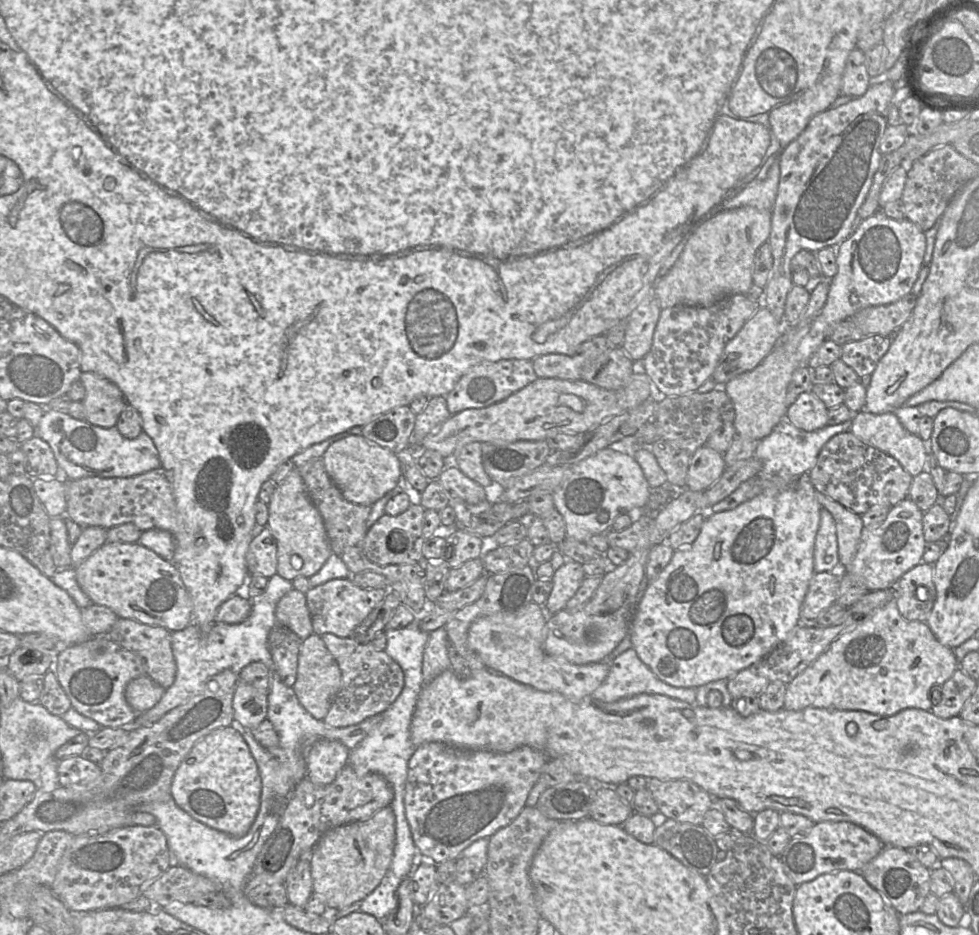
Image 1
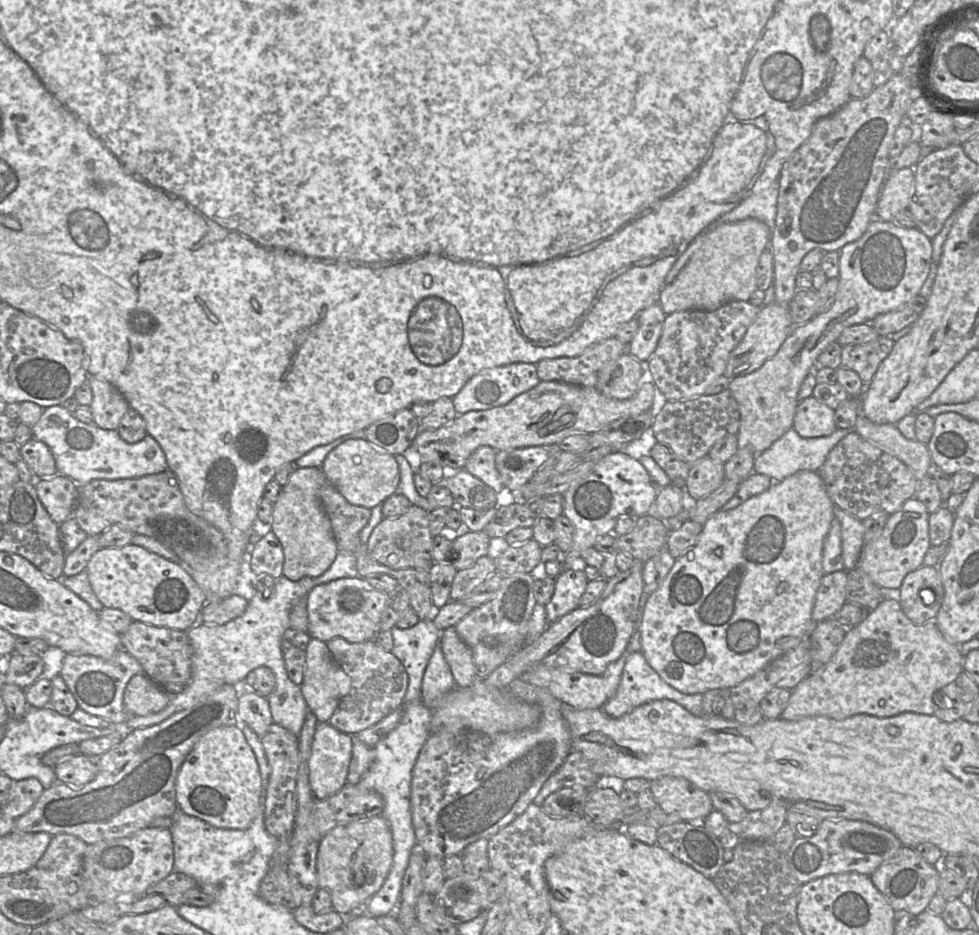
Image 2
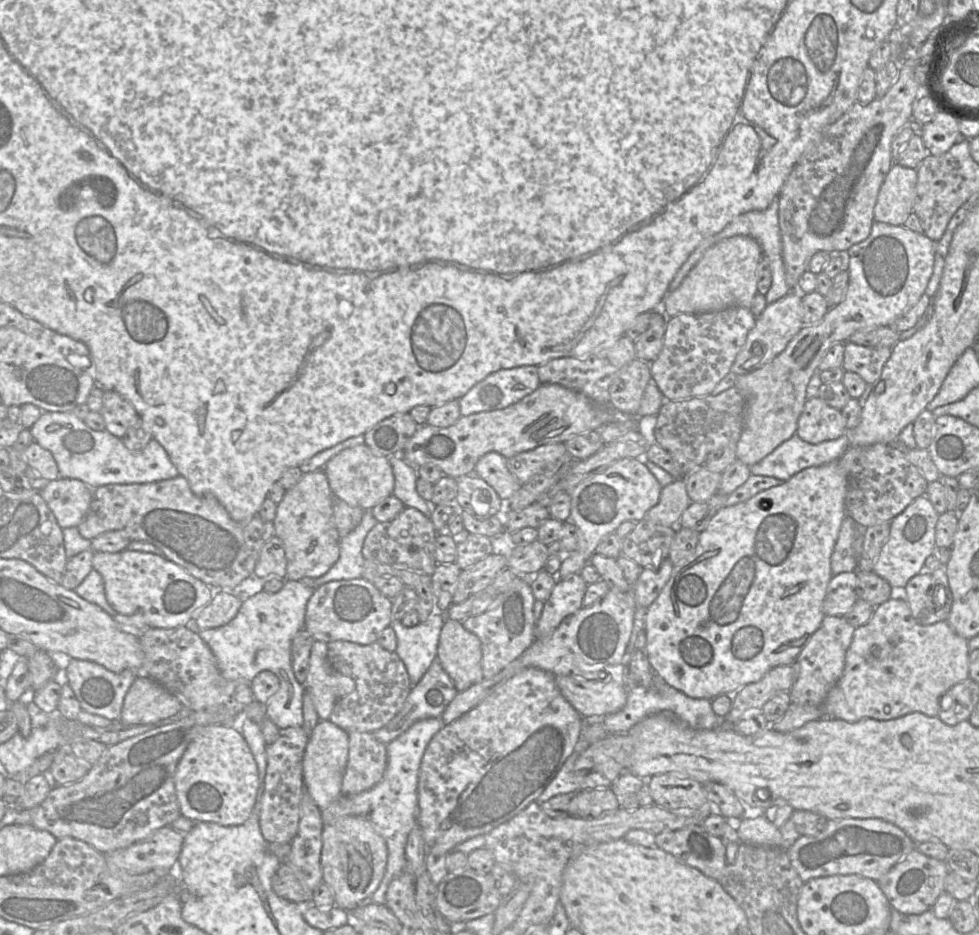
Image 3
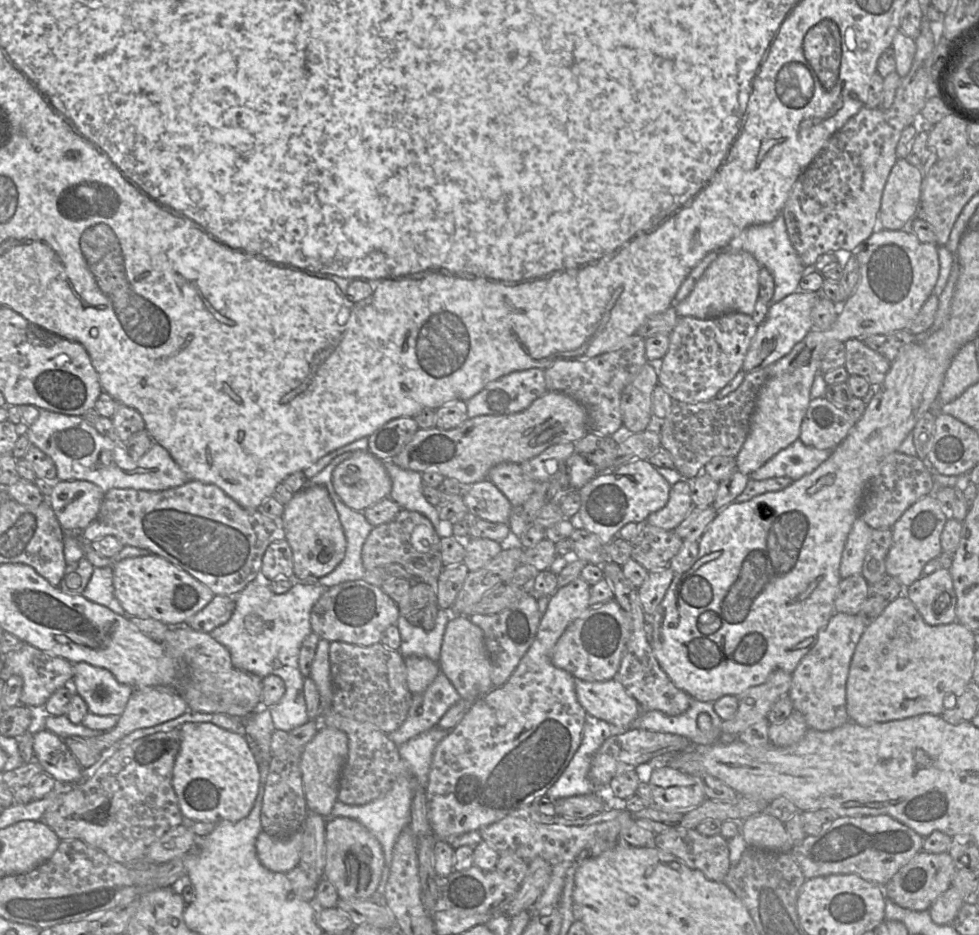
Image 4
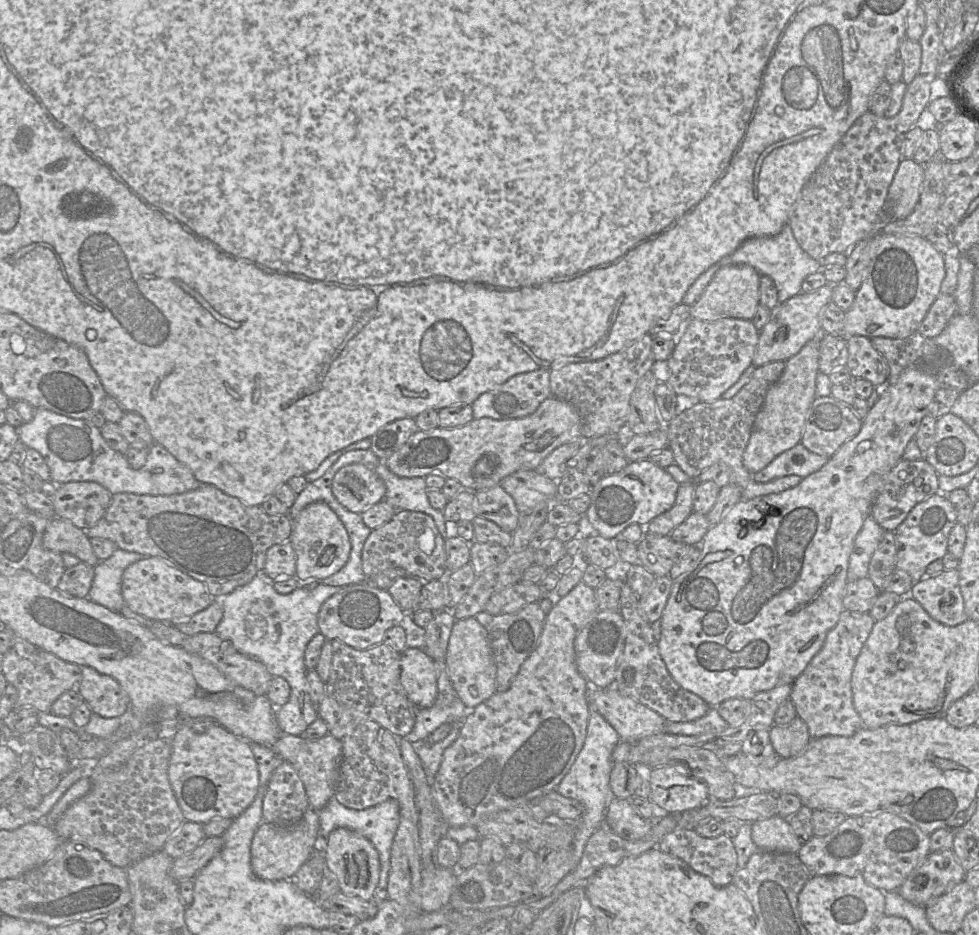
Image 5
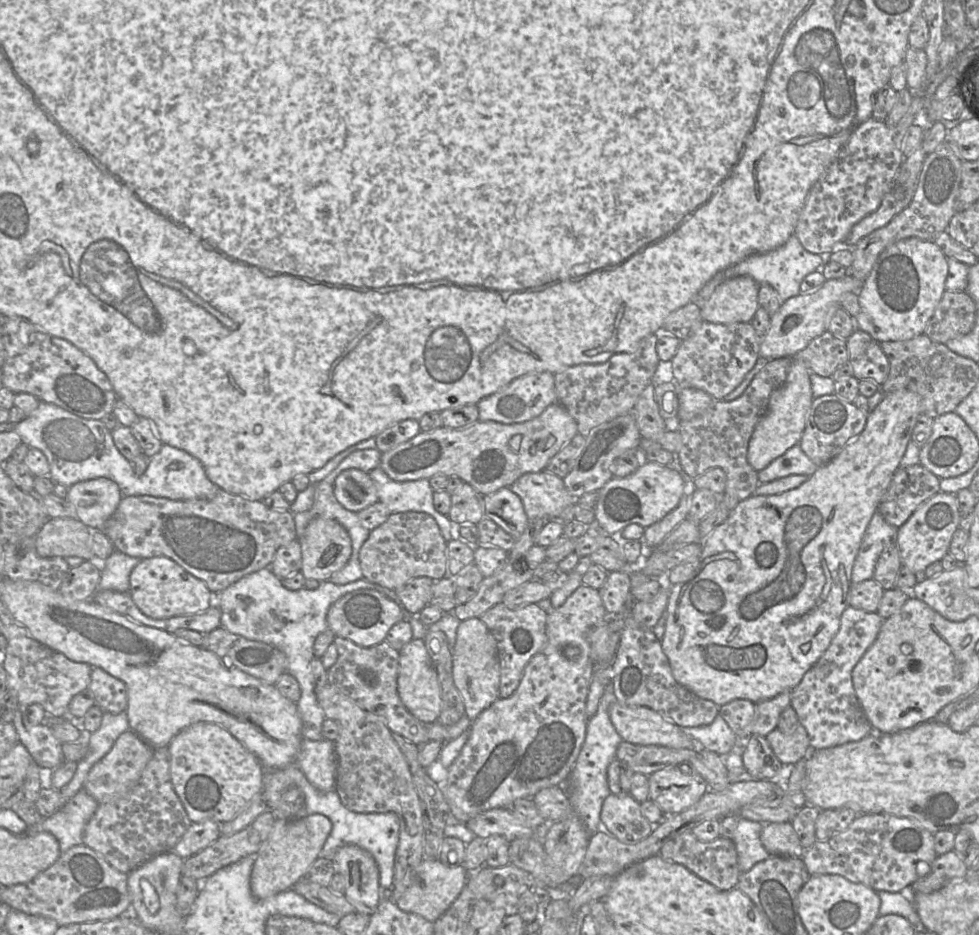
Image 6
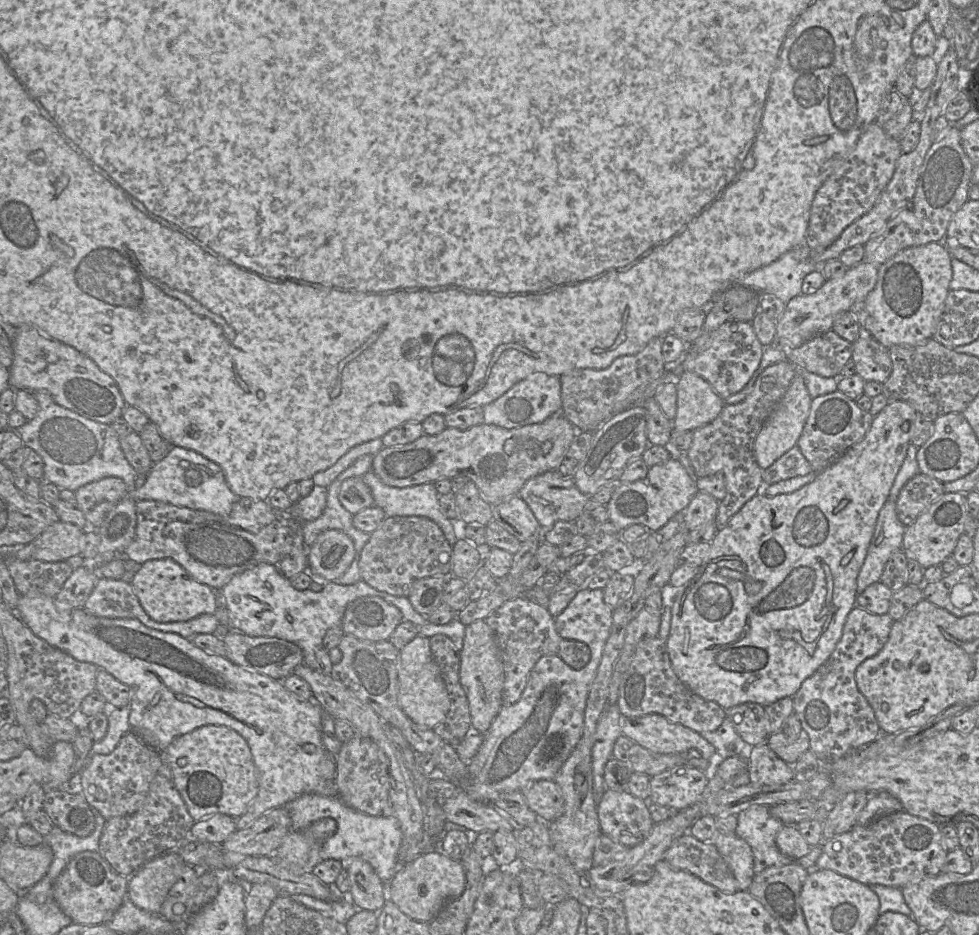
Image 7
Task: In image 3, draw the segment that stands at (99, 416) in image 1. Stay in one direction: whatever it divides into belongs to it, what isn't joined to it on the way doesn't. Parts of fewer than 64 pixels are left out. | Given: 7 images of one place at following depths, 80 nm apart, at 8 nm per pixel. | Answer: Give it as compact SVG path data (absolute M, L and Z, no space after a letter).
M103 390L103 406L99 412L105 422L105 429L121 438L140 417L134 406L117 392Z

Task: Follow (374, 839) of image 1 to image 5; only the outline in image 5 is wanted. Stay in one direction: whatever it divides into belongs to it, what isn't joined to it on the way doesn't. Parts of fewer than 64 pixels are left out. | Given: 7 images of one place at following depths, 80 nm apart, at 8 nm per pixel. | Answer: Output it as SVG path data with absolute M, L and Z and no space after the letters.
M339 827L330 832L323 844L327 871L334 874L341 893L372 901L379 882L380 861L373 844L363 835L348 828Z

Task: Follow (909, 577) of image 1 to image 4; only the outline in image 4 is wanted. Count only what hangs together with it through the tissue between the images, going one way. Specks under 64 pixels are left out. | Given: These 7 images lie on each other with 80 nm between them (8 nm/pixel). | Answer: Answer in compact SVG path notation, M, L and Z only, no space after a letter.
M941 568L930 575L923 574L908 587L908 598L927 624L956 622L957 596L950 571Z

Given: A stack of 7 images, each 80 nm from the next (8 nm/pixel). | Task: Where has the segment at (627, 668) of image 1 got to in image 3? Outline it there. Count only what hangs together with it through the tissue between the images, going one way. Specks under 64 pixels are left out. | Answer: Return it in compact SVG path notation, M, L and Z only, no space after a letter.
M655 674L651 688L643 686L628 688L626 704L621 710L605 715L603 727L608 734L626 733L642 719L660 712L671 712L679 722L694 730L712 730L721 726L721 717L714 713L711 700L691 698L670 686L659 674Z

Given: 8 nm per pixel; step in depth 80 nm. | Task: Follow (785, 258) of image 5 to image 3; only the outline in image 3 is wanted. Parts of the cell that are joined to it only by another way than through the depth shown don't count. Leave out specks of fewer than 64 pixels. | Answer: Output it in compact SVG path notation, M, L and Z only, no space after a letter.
M775 198L764 210L754 210L736 216L724 229L707 239L705 249L715 243L733 236L744 235L755 239L762 249L763 255L768 259L771 268L772 283L765 295L767 304L771 304L787 295L792 289L786 282L786 271L782 257L782 239L779 226L779 198Z

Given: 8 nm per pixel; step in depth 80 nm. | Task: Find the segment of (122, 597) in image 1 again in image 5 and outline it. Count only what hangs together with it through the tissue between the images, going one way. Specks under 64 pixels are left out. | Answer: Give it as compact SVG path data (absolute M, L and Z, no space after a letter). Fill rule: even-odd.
M49 519L42 542L48 550L61 554L70 553L93 567L100 562L93 551L90 538L84 530L76 527L70 520ZM153 556L134 562L124 570L121 593L125 605L133 612L149 620L166 623L185 621L217 600L202 582L172 566L163 558Z

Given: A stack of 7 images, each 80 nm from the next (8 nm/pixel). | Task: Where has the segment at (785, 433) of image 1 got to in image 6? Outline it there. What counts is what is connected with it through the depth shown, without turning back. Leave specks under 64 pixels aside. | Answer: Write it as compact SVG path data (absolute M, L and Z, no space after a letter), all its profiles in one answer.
M796 444L766 468L758 471L758 479L761 484L765 484L790 475L811 476L817 469L818 466L803 452L800 445Z

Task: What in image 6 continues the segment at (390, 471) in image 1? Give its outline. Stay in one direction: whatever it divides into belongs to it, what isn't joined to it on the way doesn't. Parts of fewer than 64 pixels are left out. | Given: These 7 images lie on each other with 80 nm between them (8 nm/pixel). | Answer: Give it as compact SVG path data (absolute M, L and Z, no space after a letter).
M355 468L344 470L337 476L334 494L345 509L355 513L379 501L376 485L369 473Z

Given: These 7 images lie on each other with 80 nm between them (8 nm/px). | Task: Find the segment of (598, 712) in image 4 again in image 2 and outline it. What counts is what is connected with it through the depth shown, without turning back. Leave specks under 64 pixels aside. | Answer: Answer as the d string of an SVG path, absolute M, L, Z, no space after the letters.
M624 652L615 662L609 663L599 675L567 671L551 666L537 666L522 674L520 678L546 688L562 703L575 709L599 709L616 693L628 655Z

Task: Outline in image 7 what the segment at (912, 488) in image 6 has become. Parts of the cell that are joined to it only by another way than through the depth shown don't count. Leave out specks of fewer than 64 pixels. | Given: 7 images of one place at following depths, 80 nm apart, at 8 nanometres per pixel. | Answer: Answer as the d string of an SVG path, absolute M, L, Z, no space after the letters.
M919 472L903 486L898 495L896 509L899 520L904 526L911 525L944 493L943 483Z

